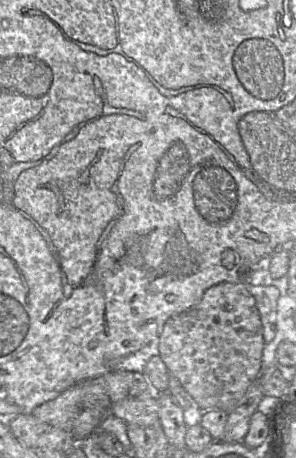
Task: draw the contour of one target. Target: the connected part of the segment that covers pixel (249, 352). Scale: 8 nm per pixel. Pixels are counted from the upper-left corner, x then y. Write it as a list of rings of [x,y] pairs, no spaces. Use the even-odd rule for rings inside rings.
[[[220,283],[207,289],[197,304],[165,322],[158,356],[200,410],[228,412],[260,375],[264,346],[256,301],[246,285]]]

